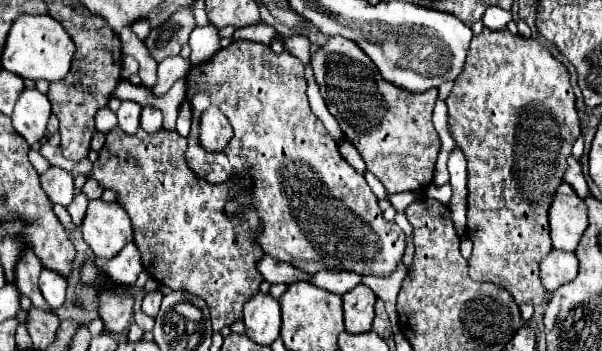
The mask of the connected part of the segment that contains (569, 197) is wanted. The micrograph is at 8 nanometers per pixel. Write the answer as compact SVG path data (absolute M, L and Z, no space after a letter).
M562 183L550 207L550 237L554 249L576 251L582 231L586 231L586 203L574 195L568 183Z

